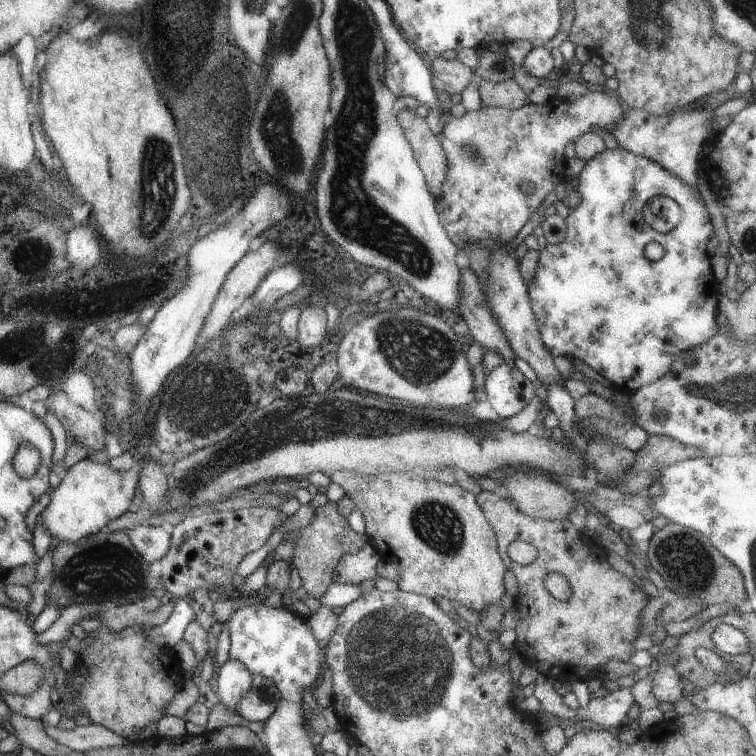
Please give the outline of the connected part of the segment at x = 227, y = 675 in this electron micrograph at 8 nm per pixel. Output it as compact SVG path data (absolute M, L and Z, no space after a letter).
M229 659L215 672L218 697L231 712L237 712L242 698L252 687L253 675L238 660Z

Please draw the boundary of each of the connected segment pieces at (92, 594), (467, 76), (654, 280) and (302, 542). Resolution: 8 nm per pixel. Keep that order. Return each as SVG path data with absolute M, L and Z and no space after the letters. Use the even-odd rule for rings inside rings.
M124 531L86 536L74 543L61 541L52 552L52 586L46 592L46 602L56 607L68 605L104 605L140 603L159 585L149 573L147 564Z
M438 56L433 58L431 73L433 79L450 97L462 93L472 81L473 70L463 65L459 60L444 60Z
M619 147L616 150L605 149L591 160L586 161L585 164L578 178L578 186L575 188L580 198L579 204L571 210L570 215L565 220L567 227L566 239L561 244L549 245L541 252L536 277L529 286L529 298L532 311L538 322L542 341L554 358L562 355L570 360L582 360L586 365L592 367L594 371L610 381L614 388L634 394L644 386L664 377L673 365L674 360L678 357L678 354L688 348L703 344L719 331L717 324L717 298L720 296L718 292L720 283L713 276L711 265L709 264L710 256L707 253L707 243L714 236L713 226L709 218L709 211L698 190L694 191L689 185L681 182L655 161L634 155L632 152ZM656 196L674 200L683 211L680 223L668 233L658 233L650 229L642 217L644 204L650 198ZM653 241L660 243L665 251L665 256L658 262L646 259L643 254L646 245Z
M329 502L315 510L313 522L303 529L286 531L283 534L283 540L294 543L295 552L291 564L295 566L300 579L302 579L302 589L308 596L319 600L324 595L327 587L333 583L333 571L338 561L344 554L356 553L362 549L362 546L370 541L364 535L356 533L348 523L348 520L338 514L337 504Z

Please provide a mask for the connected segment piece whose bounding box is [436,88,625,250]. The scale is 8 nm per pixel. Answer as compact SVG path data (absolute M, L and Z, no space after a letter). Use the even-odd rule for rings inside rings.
M593 88L590 89L587 94L580 95L580 98L572 100L572 102L564 102L559 99L543 103L542 105L534 105L533 103L527 102L515 110L482 106L479 110L467 111L462 118L451 117L449 119L449 124L444 128L444 131L440 133L440 136L442 136L441 144L448 160L449 170L446 181L443 185L443 194L440 199L436 200L436 209L440 216L440 223L444 226L446 232L448 232L452 243L461 250L468 241L478 242L481 240L492 239L496 242L510 243L513 239L516 239L518 233L529 221L531 215L539 208L546 196L555 190L558 184L566 178L565 168L567 166L567 159L564 155L566 145L569 142L575 143L582 134L591 132L592 128L600 128L600 130L604 130L605 128L608 128L608 126L614 126L625 116L624 110L622 110L622 106L620 106L620 102L618 102L617 99L618 96L613 92L608 92L606 89ZM523 184L532 184L532 186L534 186L534 188L532 188L534 192L532 192L532 194L522 192Z

